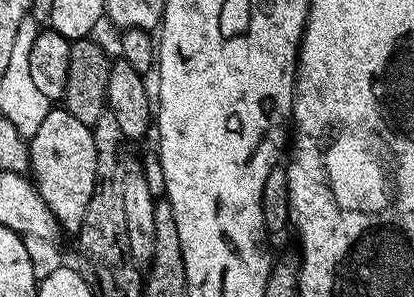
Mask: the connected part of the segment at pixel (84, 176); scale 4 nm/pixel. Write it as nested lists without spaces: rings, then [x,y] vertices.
[[[64,106],[50,107],[43,126],[35,130],[28,141],[31,179],[37,185],[43,202],[57,219],[62,233],[76,234],[83,226],[83,214],[87,214],[87,202],[91,202],[95,174],[95,132],[90,125],[79,122]]]

